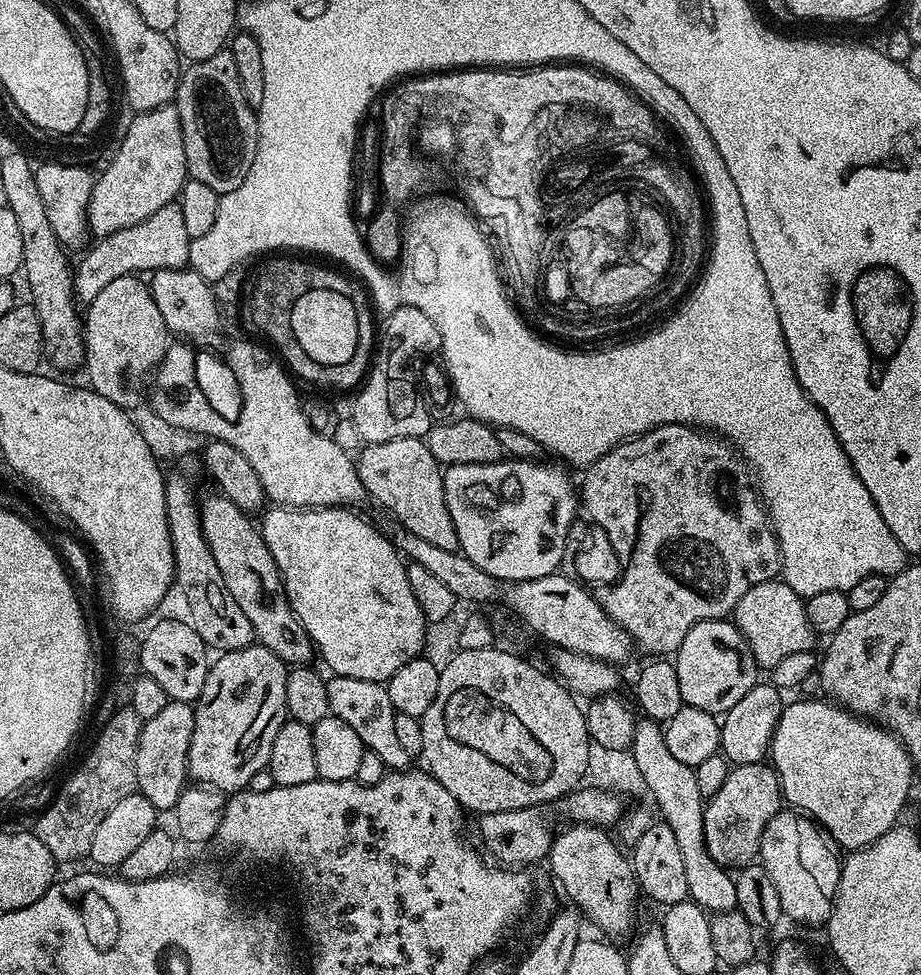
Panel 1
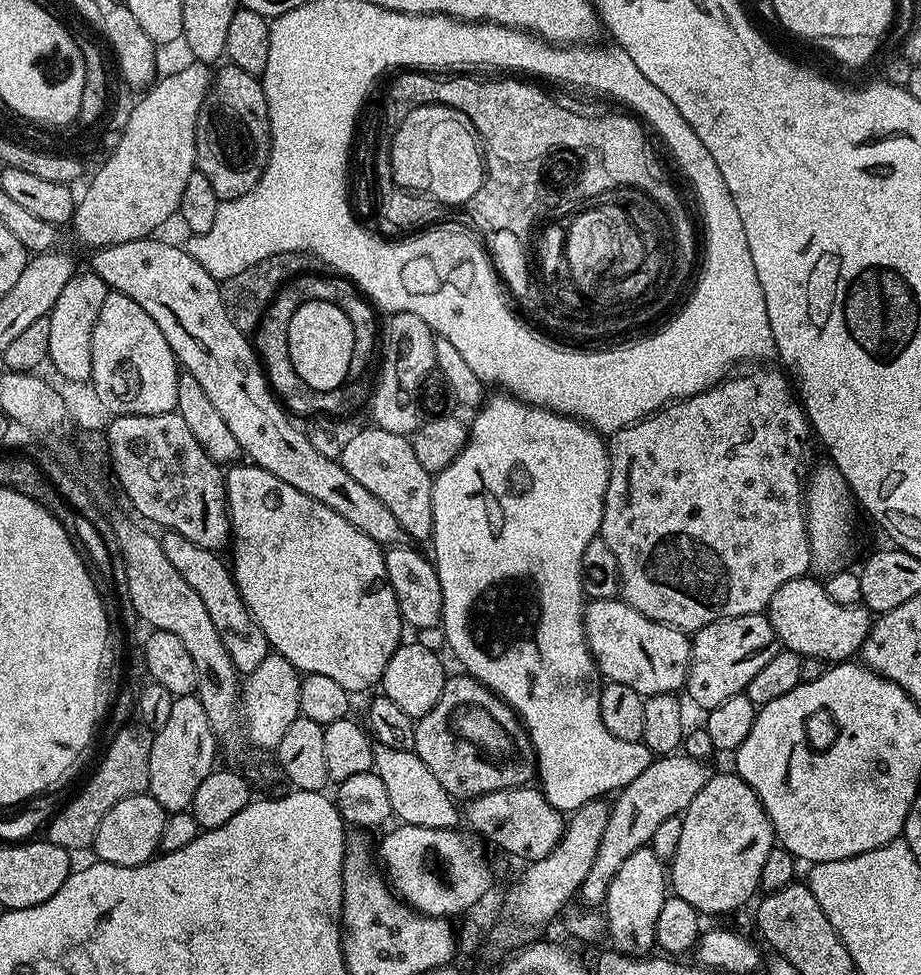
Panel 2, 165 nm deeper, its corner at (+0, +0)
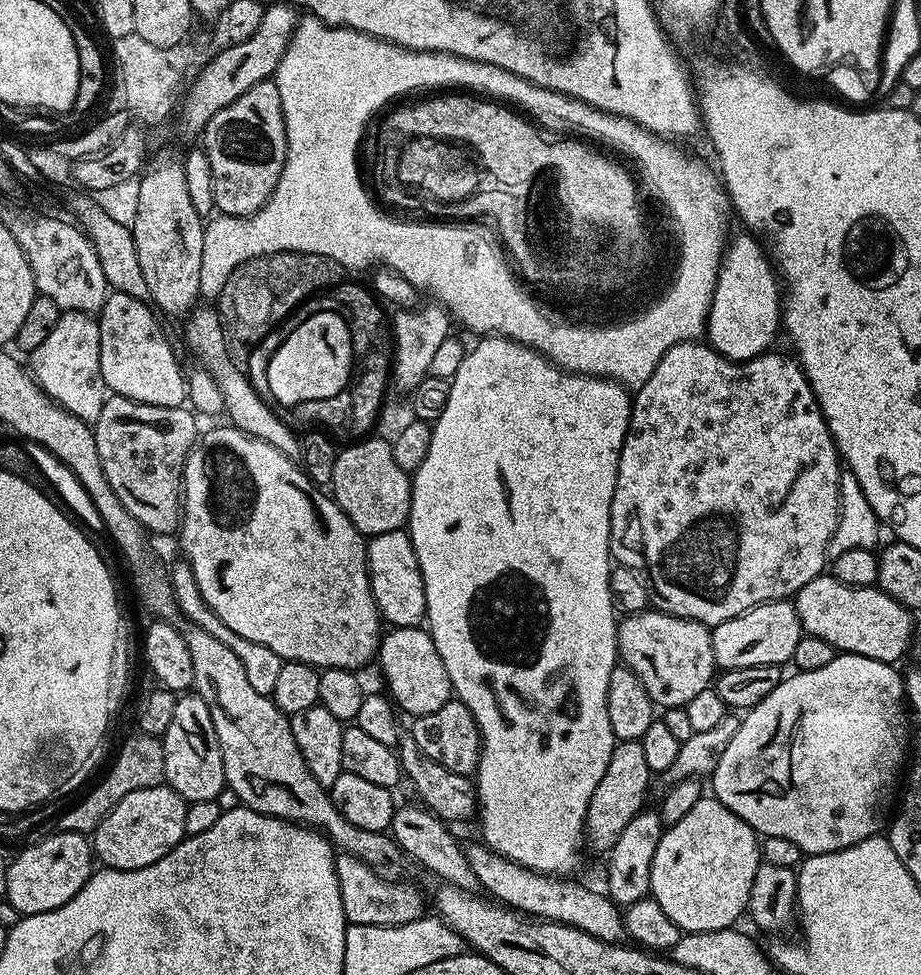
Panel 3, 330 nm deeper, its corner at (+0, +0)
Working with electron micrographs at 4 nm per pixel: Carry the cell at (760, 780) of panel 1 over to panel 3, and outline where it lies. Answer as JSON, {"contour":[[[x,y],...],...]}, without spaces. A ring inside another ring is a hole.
{"contour":[[[704,794],[691,808],[690,814],[682,818],[682,822],[665,827],[658,842],[658,850],[654,850],[654,862],[650,862],[648,891],[651,899],[662,906],[670,922],[674,922],[681,933],[731,928],[740,915],[745,915],[754,876],[761,861],[762,844],[756,831],[745,820],[738,818],[738,814],[722,806],[722,802],[715,796]]]}

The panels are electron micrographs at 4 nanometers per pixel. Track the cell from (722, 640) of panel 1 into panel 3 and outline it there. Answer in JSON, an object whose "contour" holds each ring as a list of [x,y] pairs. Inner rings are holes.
{"contour":[[[786,599],[759,604],[757,608],[751,608],[738,618],[730,618],[726,622],[715,625],[711,629],[711,634],[716,667],[727,670],[767,664],[787,665],[802,637],[802,629],[795,603],[791,599]]]}

